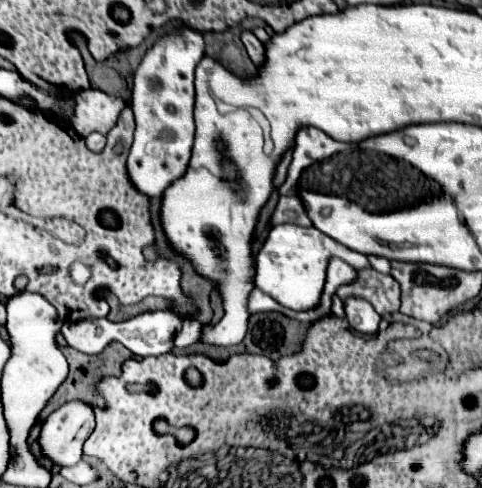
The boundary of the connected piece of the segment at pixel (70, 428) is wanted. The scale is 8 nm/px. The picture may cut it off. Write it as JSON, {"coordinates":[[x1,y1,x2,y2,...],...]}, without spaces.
{"coordinates":[[73,399,73,401,67,401,65,405,61,405,57,411,53,411,45,419,45,423,41,427,39,443,41,443,41,449,43,449,45,457,49,457,55,465,59,465,59,467,71,467,71,465,77,465,81,461,83,443,91,435,93,429,95,429,93,407,87,401]]}

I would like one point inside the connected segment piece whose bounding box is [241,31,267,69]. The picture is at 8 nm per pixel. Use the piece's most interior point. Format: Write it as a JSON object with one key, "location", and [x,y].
{"location":[254,47]}

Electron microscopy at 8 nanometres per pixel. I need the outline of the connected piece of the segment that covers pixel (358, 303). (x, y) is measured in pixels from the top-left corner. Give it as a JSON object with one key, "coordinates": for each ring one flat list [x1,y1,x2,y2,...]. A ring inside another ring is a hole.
{"coordinates":[[347,297,343,301,343,309,351,329,359,333,369,333,369,335,375,333,375,309,371,309,371,303,359,297]]}

